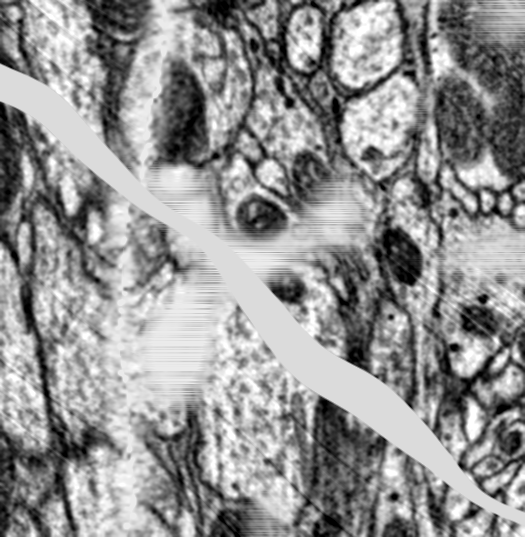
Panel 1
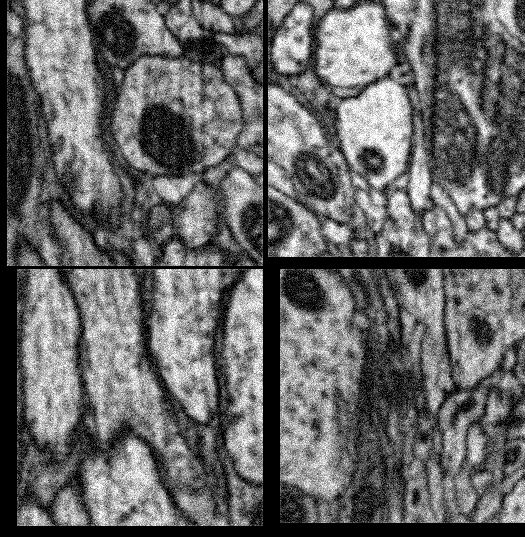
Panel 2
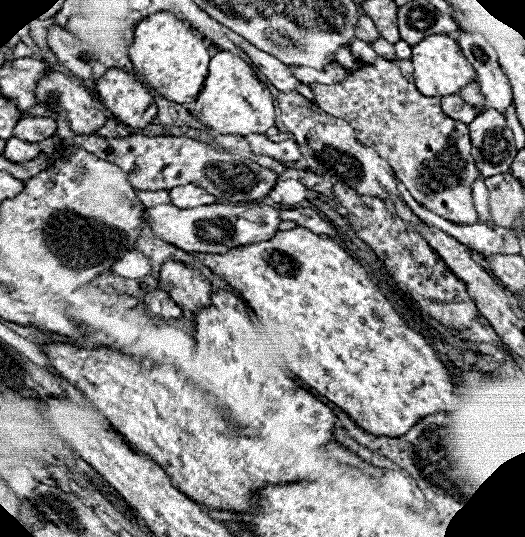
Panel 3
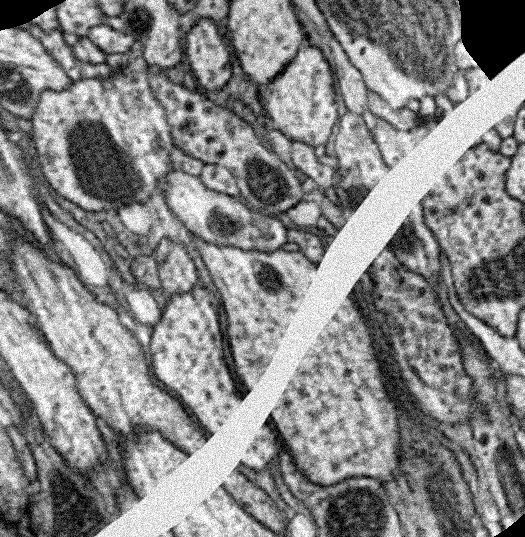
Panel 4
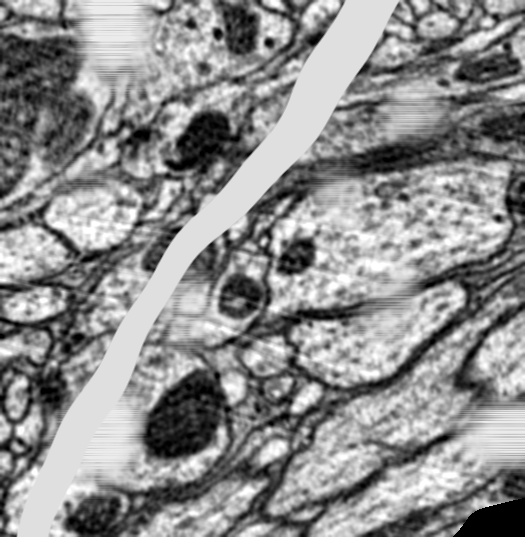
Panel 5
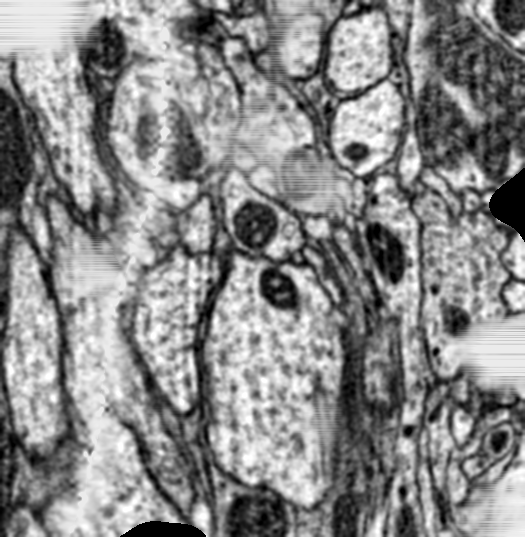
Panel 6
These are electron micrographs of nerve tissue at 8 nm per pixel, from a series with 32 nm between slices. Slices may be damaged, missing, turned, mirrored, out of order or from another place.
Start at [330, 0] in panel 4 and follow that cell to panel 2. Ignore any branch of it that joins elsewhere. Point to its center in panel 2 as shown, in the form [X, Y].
[481, 158]

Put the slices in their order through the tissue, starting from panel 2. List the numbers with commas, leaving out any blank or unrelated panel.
2, 6, 1, 5, 3, 4

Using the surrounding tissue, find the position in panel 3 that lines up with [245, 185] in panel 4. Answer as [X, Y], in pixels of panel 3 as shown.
[214, 189]

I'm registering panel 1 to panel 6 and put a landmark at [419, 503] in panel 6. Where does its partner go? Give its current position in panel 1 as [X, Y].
[412, 519]

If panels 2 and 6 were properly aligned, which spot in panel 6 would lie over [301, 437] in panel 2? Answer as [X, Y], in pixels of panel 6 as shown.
[281, 445]

